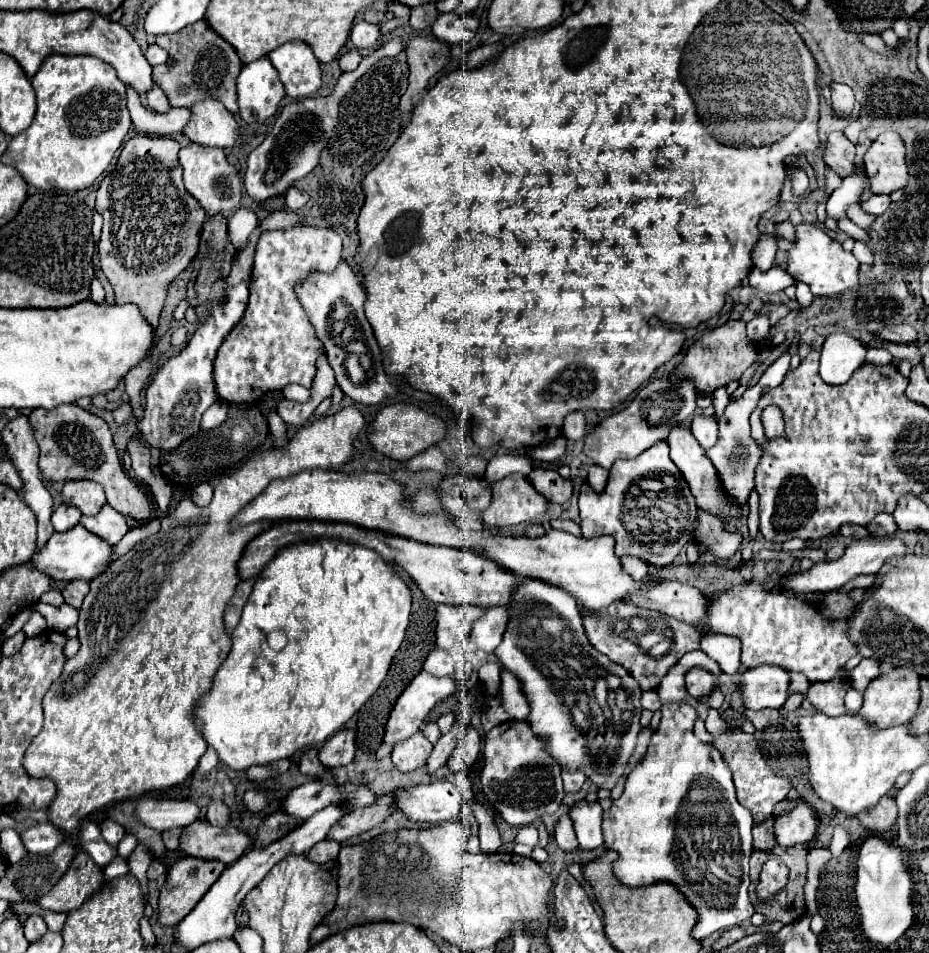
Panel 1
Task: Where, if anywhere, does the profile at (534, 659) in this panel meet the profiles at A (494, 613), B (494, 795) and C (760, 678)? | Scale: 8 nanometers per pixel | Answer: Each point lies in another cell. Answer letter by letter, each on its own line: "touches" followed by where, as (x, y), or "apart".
A: touches (504, 628)
B: touches (543, 746)
C: apart

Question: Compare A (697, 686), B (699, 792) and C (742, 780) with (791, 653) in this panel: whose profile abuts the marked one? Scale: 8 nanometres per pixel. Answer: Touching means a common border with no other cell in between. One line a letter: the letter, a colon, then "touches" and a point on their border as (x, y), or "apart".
A: apart
B: apart
C: apart

